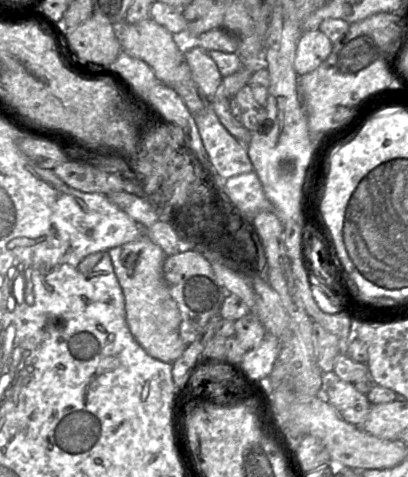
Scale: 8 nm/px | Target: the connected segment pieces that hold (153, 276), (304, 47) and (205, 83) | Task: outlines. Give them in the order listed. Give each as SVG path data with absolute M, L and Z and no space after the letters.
M142 236L138 240L111 249L110 256L124 294L130 332L148 355L172 364L183 354L187 345L179 334L179 309L163 279L166 254L160 246Z
M321 31L303 32L296 48L294 70L303 76L316 70L330 55L333 44Z
M198 46L188 49L184 57L190 68L192 79L202 95L206 98L213 98L223 80L216 63L208 52Z

